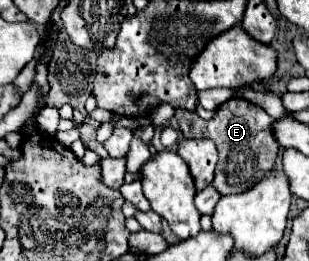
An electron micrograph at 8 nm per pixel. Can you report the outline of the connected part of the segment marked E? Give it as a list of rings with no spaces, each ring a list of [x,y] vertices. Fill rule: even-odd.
[[[232,97],[226,103],[222,103],[216,109],[216,115],[208,121],[200,119],[196,113],[186,109],[176,109],[174,119],[178,121],[184,137],[210,137],[216,143],[220,159],[216,165],[216,177],[212,185],[220,195],[248,191],[256,185],[256,181],[260,181],[264,175],[268,175],[274,169],[278,157],[278,141],[270,131],[274,119],[262,107],[240,97]],[[224,171],[226,175],[220,175]]]

